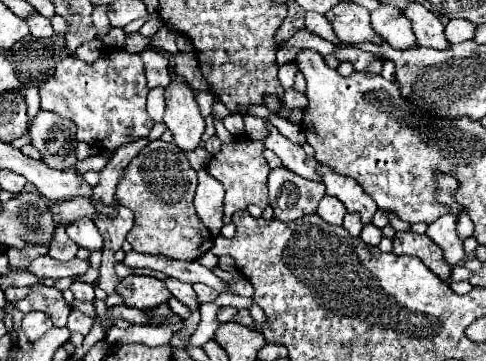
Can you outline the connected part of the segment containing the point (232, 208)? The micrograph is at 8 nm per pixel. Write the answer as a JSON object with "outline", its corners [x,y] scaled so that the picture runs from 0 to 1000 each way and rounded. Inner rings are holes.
{"outline":[[[481,388],[473,399],[457,399],[457,416],[436,432],[436,443],[424,460],[424,476],[440,488],[449,504],[457,504],[465,543],[461,543],[461,604],[457,615],[469,620],[477,593],[490,582],[502,582],[510,565],[531,565],[535,576],[551,571],[551,526],[547,526],[547,488],[556,476],[556,460],[547,454],[539,432],[543,404],[523,388]]]}

